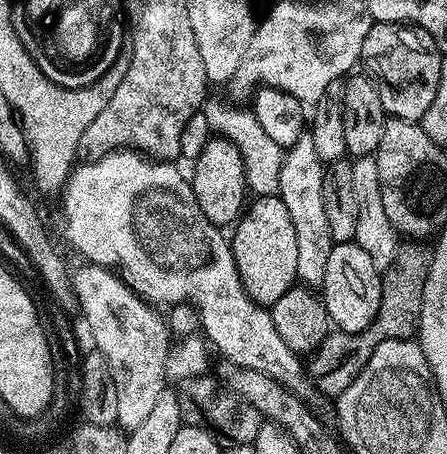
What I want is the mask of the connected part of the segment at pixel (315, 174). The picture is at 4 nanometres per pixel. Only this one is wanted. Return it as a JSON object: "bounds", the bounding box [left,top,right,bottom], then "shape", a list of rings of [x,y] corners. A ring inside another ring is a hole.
{"bounds":[278,133,332,288],"shape":[[[304,133],[283,156],[278,196],[289,209],[293,230],[297,232],[297,279],[302,286],[322,288],[325,281],[325,265],[332,249],[329,220],[325,218],[325,197],[321,193],[324,164],[320,163],[313,149],[310,134]]]}

